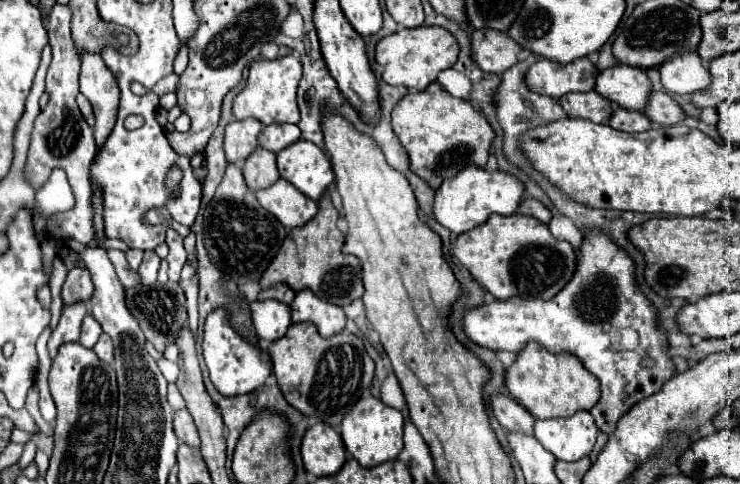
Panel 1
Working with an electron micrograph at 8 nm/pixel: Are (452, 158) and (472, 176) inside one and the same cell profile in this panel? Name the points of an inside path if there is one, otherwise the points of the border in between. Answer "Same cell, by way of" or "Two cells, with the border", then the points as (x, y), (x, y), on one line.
Two cells, with the border (436, 190), (440, 188), (440, 185), (447, 178), (454, 176), (468, 165), (472, 164), (485, 168)

